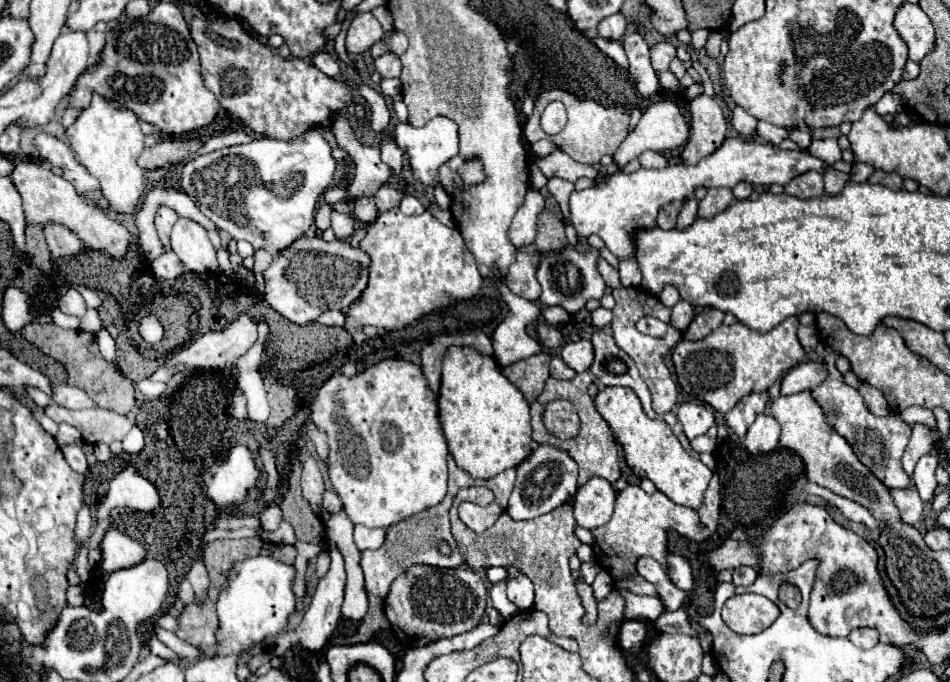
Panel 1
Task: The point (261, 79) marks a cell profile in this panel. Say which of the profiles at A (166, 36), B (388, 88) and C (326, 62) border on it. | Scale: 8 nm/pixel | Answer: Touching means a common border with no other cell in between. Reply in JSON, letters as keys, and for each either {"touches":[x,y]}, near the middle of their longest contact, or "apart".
{"A":{"touches":[200,66]},"B":"apart","C":{"touches":[323,72]}}

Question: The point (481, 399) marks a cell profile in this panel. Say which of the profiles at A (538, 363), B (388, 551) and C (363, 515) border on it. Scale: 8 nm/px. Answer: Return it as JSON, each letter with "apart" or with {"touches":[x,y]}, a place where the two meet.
{"A":{"touches":[515,387]},"B":{"touches":[471,474]},"C":{"touches":[441,425]}}

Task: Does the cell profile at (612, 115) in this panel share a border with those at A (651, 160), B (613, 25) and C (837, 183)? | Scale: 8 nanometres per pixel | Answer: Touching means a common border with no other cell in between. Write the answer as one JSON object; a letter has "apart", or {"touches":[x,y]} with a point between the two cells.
{"A":"apart","B":"apart","C":"apart"}

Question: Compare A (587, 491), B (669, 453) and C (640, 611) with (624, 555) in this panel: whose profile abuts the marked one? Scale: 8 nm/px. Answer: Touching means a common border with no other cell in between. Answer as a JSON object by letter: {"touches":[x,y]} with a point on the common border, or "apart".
{"A":{"touches":[611,514]},"B":{"touches":[682,504]},"C":{"touches":[637,594]}}

